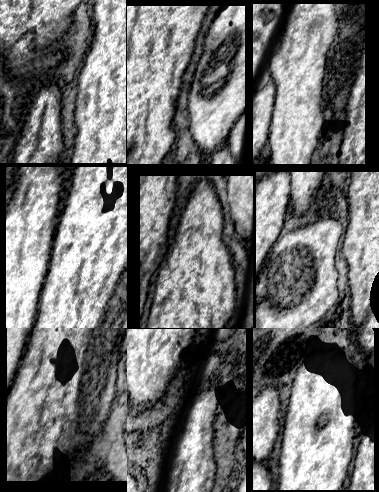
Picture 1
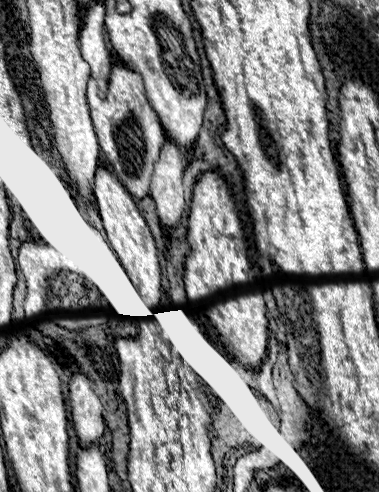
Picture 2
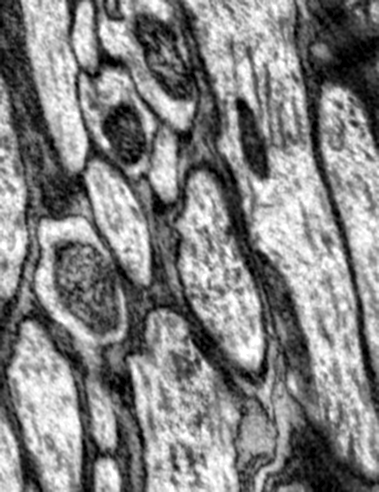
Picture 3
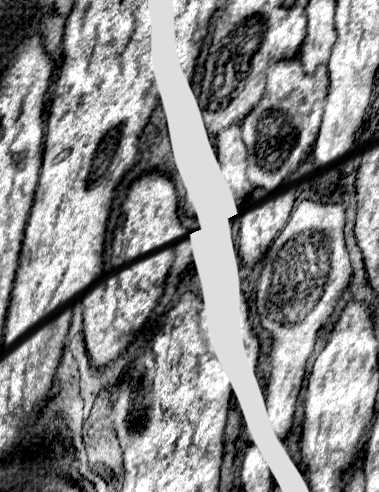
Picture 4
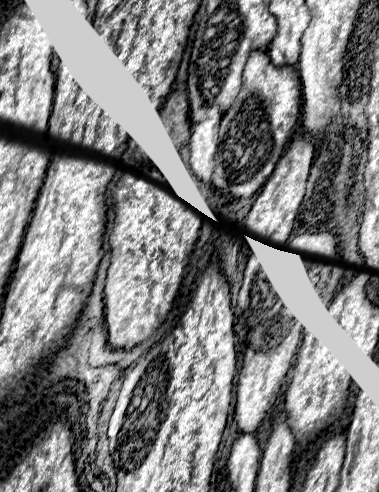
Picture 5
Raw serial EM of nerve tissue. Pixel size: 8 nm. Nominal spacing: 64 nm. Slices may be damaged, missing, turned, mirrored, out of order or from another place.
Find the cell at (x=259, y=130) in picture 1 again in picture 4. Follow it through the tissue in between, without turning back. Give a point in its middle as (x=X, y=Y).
(x=281, y=131)

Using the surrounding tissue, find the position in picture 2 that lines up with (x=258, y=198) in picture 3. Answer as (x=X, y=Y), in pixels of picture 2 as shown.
(x=275, y=200)

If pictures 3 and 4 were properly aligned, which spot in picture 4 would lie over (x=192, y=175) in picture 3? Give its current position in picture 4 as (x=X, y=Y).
(x=170, y=184)

